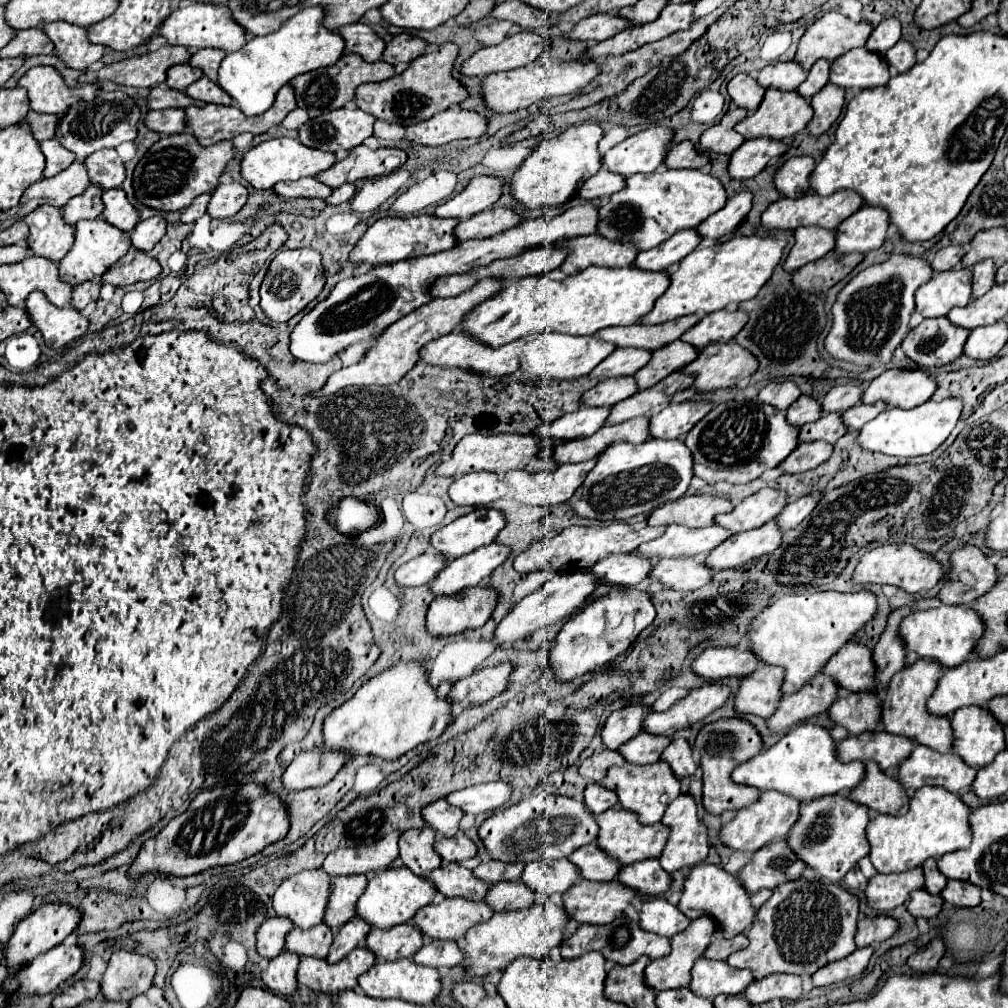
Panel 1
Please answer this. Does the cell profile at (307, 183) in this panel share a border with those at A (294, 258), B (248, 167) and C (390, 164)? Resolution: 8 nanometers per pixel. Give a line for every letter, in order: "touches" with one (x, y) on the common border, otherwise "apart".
A: apart
B: touches (293, 180)
C: touches (323, 182)

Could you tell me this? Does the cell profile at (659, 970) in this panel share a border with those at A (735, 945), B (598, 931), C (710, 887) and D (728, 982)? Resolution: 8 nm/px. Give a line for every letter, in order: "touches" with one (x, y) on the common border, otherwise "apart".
A: touches (709, 943)
B: touches (665, 955)
C: touches (714, 921)
D: touches (691, 970)

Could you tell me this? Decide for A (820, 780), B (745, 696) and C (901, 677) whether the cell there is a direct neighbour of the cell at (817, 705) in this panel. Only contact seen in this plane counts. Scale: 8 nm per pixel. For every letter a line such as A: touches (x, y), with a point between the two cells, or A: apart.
A: touches (795, 725)
B: touches (776, 707)
C: apart

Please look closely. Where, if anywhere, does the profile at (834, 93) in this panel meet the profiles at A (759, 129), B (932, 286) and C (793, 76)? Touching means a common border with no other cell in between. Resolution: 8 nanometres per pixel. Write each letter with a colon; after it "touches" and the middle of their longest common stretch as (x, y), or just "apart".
A: touches (812, 112)
B: apart
C: apart

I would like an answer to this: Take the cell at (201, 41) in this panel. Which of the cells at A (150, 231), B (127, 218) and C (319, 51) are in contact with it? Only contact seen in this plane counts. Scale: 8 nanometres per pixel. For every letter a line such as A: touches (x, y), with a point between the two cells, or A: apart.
A: apart
B: apart
C: touches (240, 46)

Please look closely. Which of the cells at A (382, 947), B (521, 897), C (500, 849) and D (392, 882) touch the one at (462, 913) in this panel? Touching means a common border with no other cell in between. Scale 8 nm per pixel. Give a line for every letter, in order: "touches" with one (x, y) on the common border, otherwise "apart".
A: touches (418, 930)
B: touches (490, 904)
C: apart
D: touches (418, 910)

